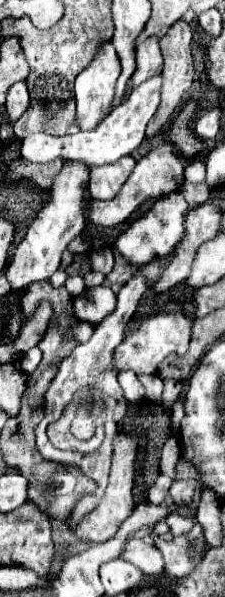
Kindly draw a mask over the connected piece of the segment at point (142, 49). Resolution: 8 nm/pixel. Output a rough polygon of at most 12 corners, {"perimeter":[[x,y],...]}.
{"perimeter":[[158,38],[138,44],[138,68],[132,84],[140,86],[162,72]]}

